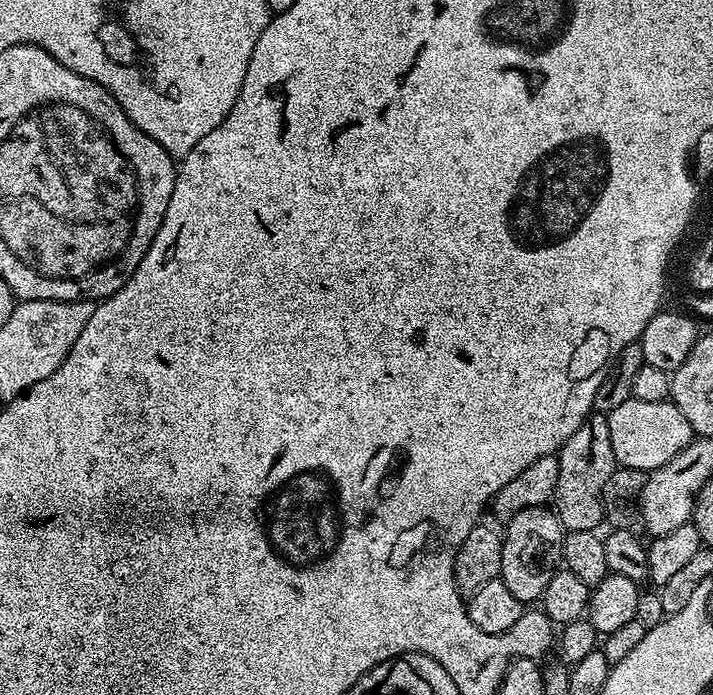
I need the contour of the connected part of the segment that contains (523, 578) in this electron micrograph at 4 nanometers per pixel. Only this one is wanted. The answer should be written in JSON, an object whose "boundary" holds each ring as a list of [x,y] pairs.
{"boundary":[[[541,506],[518,510],[514,518],[507,521],[503,529],[502,539],[502,570],[500,579],[506,582],[506,587],[514,593],[514,598],[531,602],[539,601],[544,595],[546,586],[550,586],[550,578],[561,571],[564,555],[565,528],[560,524],[555,511],[551,507]]]}

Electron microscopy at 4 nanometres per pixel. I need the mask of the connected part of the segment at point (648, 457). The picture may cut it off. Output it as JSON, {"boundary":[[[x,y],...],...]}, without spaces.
{"boundary":[[[635,398],[622,402],[618,410],[607,413],[610,426],[610,446],[614,446],[614,458],[622,468],[637,468],[649,473],[662,467],[674,454],[681,452],[691,444],[694,433],[686,414],[678,410],[671,399],[662,402],[642,402]]]}

